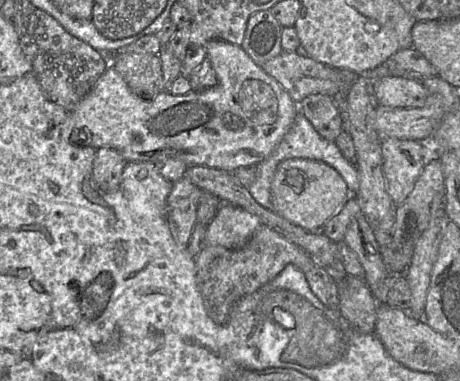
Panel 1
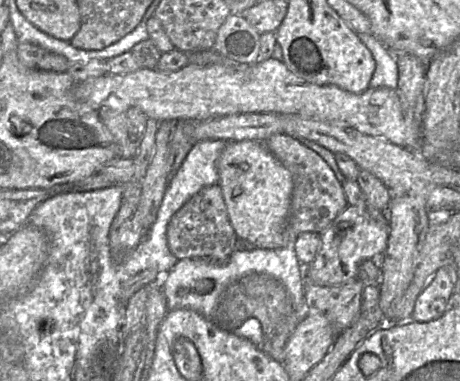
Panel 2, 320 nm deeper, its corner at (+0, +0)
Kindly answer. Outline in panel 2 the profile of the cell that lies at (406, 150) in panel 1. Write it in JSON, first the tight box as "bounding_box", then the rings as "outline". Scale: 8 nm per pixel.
{"bounding_box":[303,205,389,286],"outline":[[[348,205],[321,232],[320,246],[314,260],[303,265],[304,275],[319,286],[338,286],[357,278],[358,264],[366,259],[376,259],[384,252],[389,235],[389,223],[378,224],[366,213],[366,209]]]}

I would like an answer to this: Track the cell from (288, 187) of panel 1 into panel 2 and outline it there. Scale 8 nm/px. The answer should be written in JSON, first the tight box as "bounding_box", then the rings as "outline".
{"bounding_box":[217,140,293,249],"outline":[[[255,140],[228,141],[217,161],[218,184],[221,187],[230,223],[238,239],[248,247],[278,249],[292,244],[282,237],[280,227],[290,208],[293,190],[292,176],[284,165],[266,147]]]}

